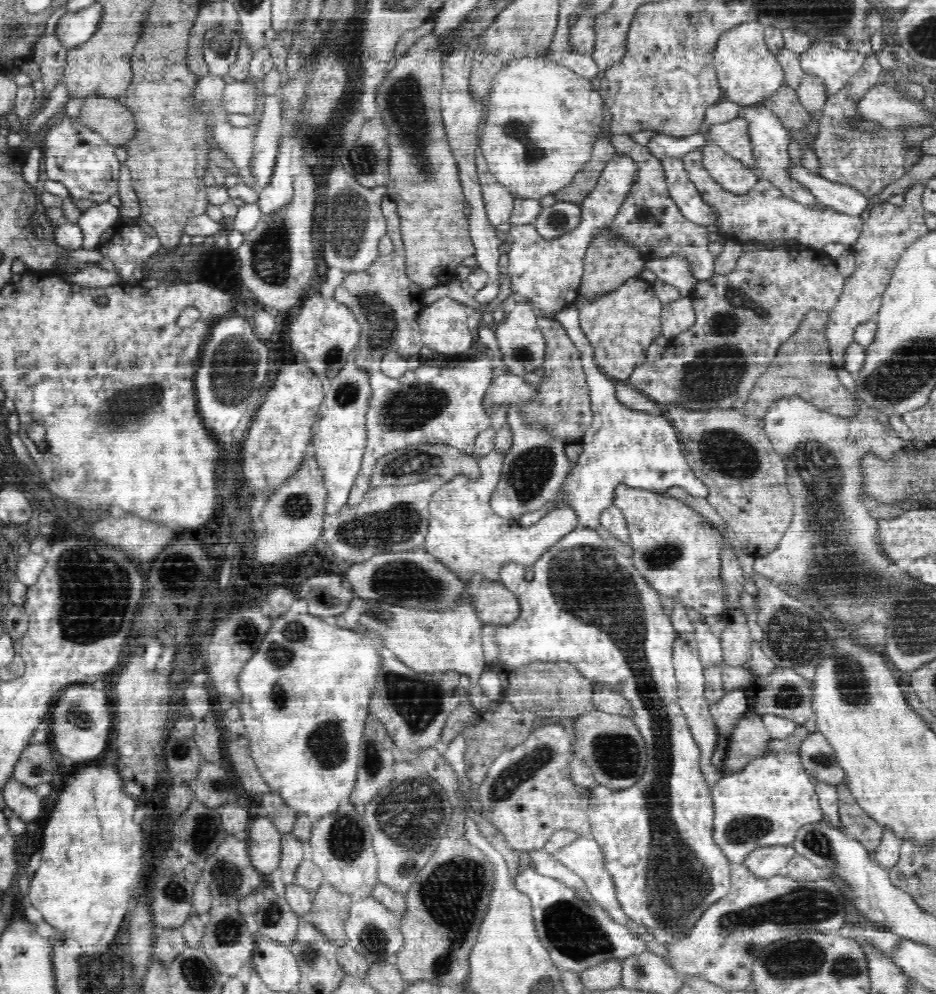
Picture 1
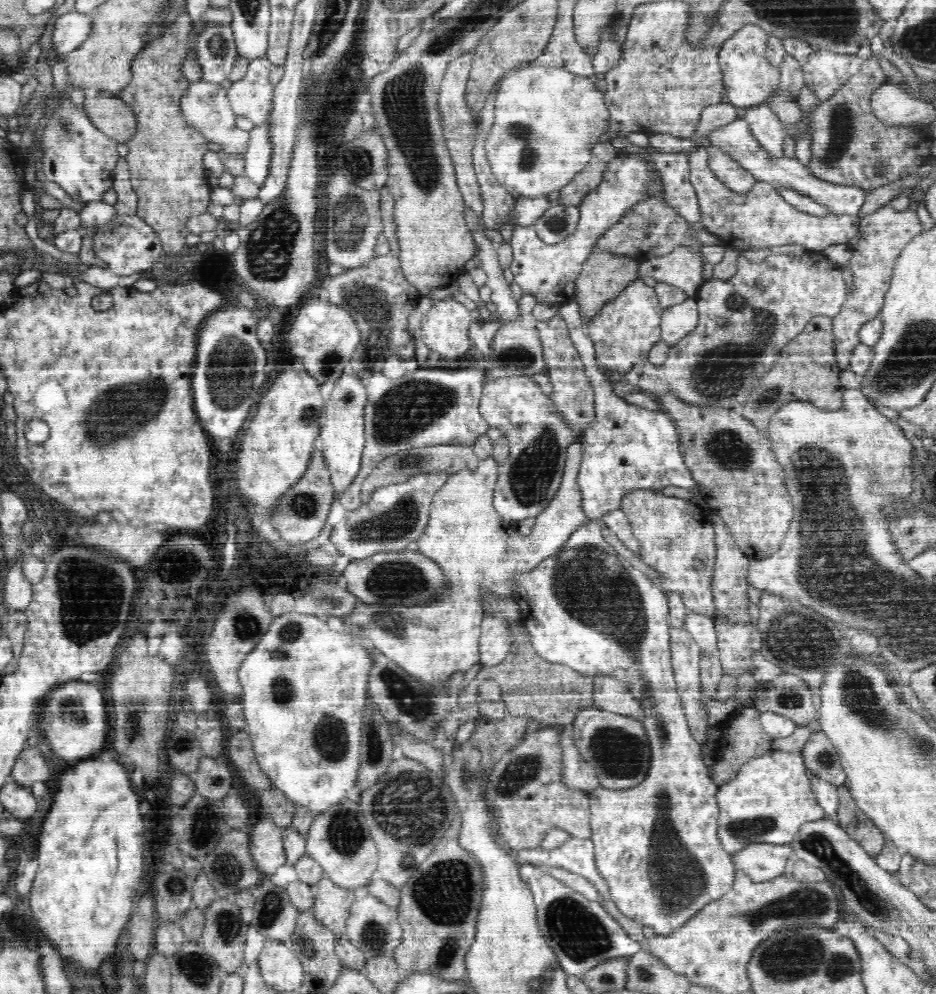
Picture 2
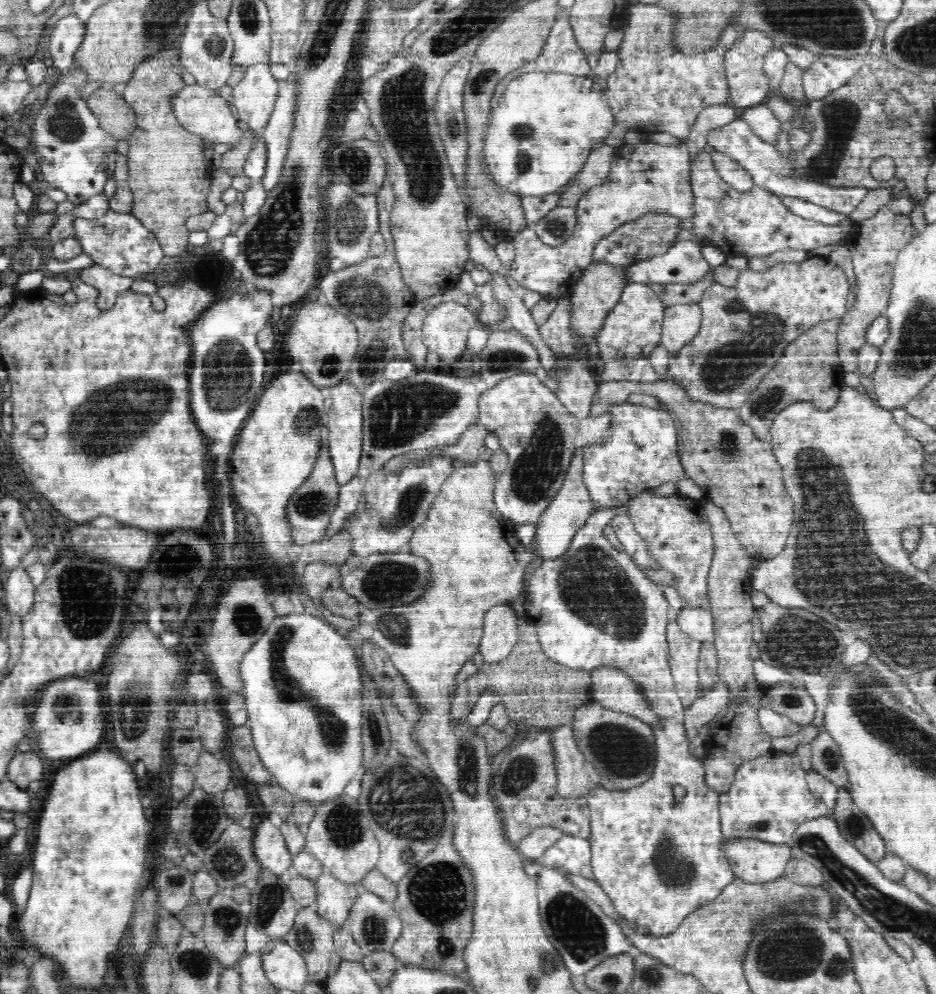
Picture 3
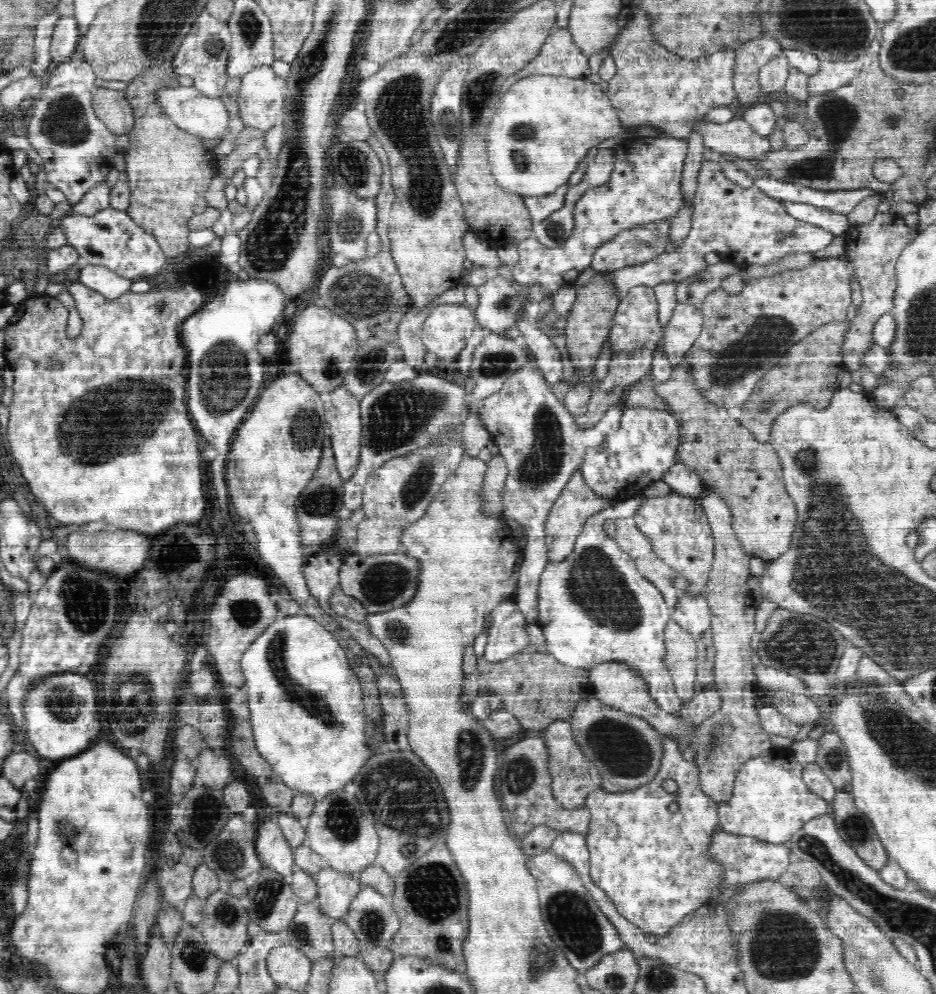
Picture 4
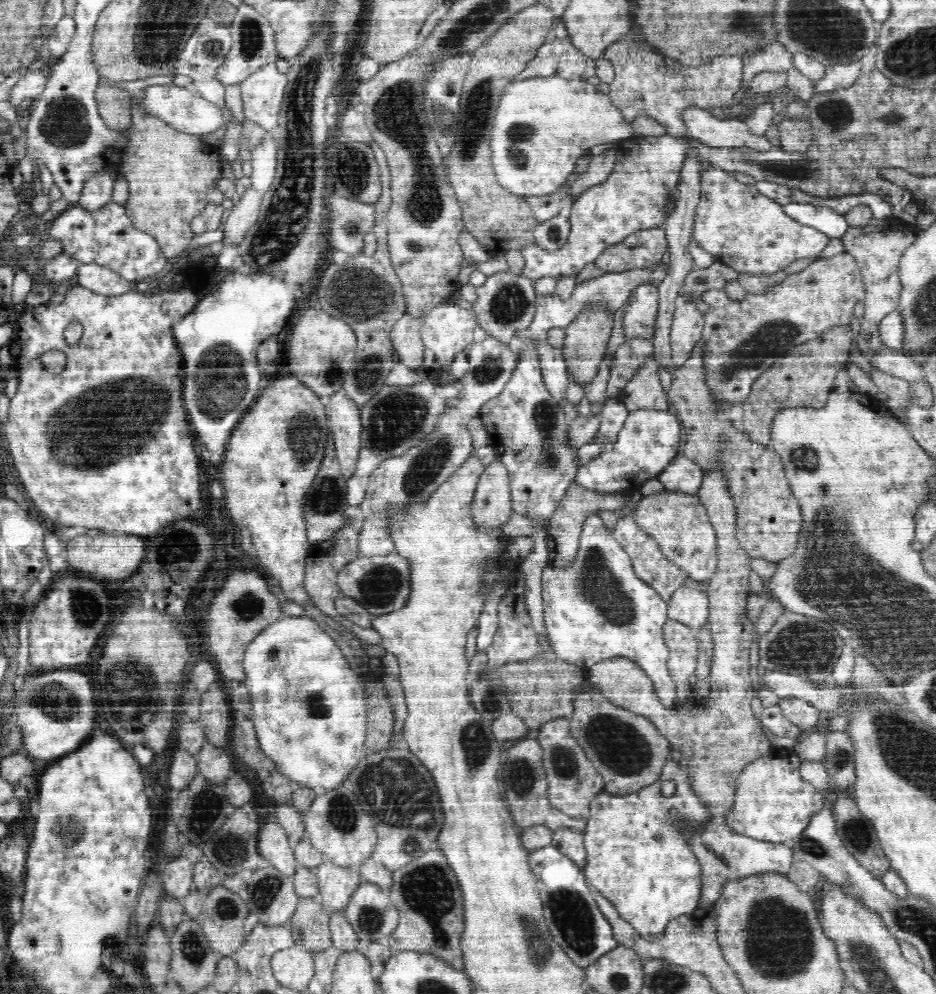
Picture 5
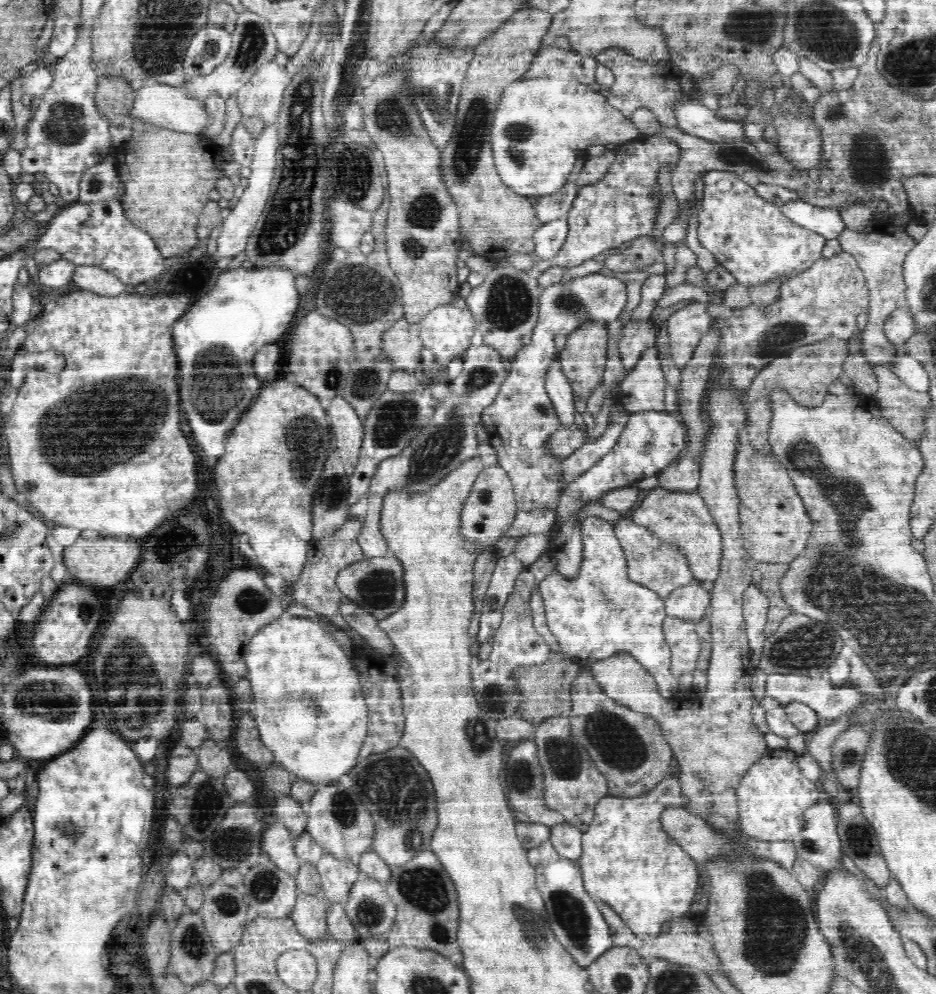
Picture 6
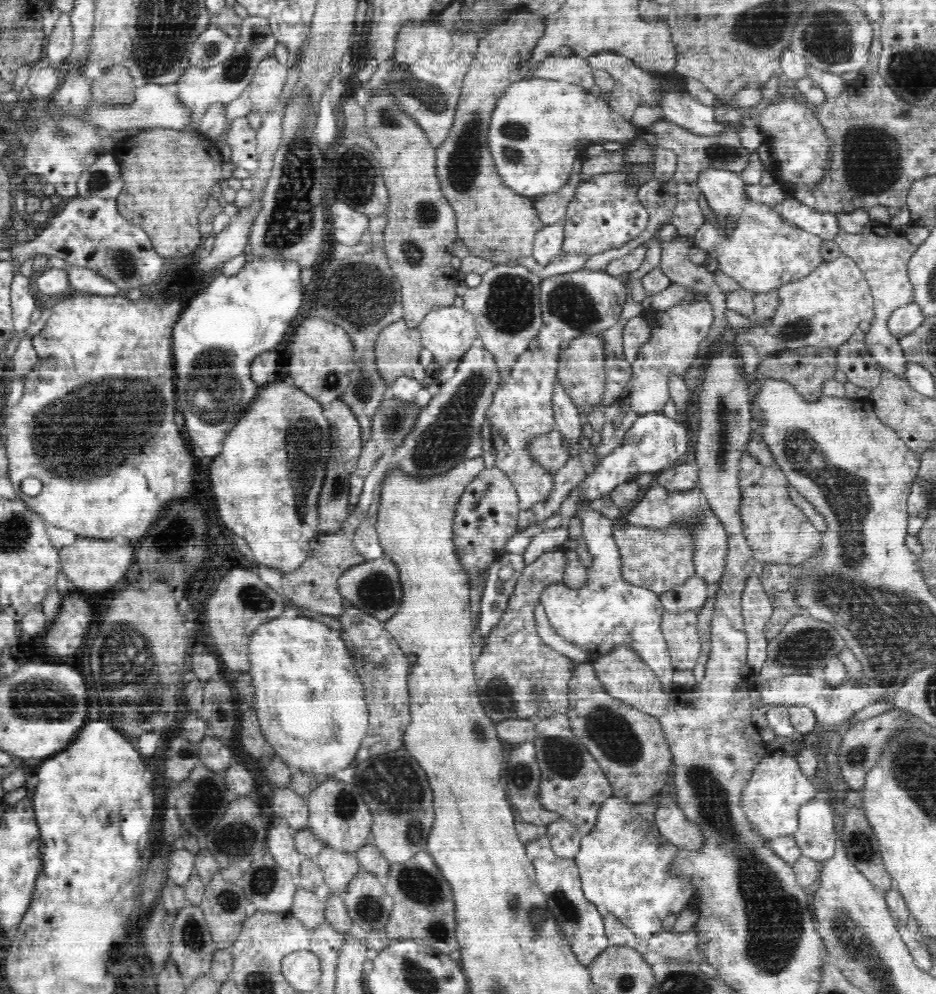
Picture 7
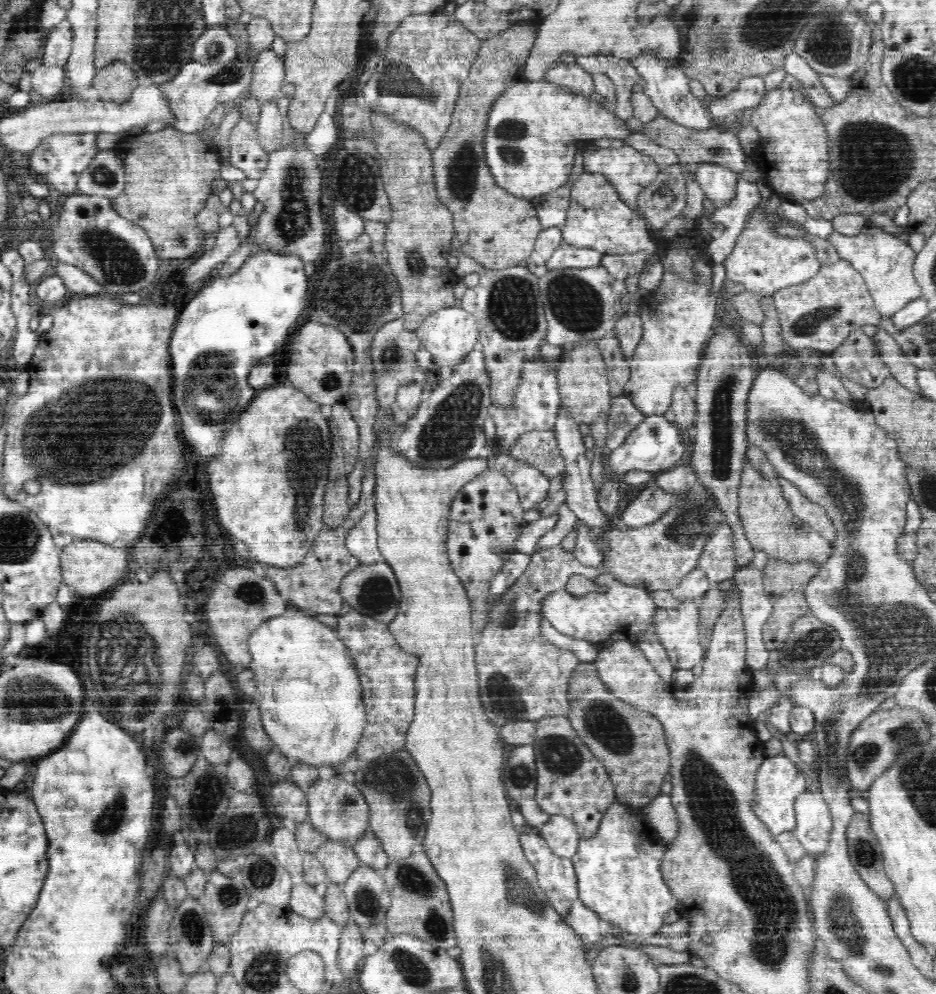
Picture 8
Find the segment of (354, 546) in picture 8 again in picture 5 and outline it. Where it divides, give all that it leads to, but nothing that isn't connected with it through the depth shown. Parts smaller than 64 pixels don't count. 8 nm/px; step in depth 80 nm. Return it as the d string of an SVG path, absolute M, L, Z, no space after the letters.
M486 337L482 342L472 343L466 350L468 356L469 368L458 382L462 384L462 390L459 390L459 395L454 399L455 405L448 407L439 417L438 425L435 429L428 433L423 440L420 440L411 449L408 449L402 456L395 456L392 459L387 459L380 463L380 466L369 477L368 490L364 501L361 504L361 509L365 516L365 521L361 531L359 532L359 554L367 557L376 555L386 555L395 552L394 541L391 536L392 517L399 510L408 510L418 508L420 505L428 502L429 498L435 493L441 484L444 484L461 466L470 458L475 450L472 445L472 435L468 430L468 422L472 418L479 418L480 408L492 400L496 395L504 390L506 383L510 380L512 371L517 365L519 354L513 352L509 346L501 344L495 338Z

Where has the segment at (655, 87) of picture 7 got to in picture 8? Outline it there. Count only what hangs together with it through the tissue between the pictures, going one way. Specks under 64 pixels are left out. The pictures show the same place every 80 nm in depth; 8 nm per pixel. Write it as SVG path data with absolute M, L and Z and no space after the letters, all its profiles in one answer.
M593 55L578 57L577 65L588 74L605 74L615 85L615 110L624 120L632 117L630 99L637 86L645 87L644 78L639 71L626 59L614 55Z

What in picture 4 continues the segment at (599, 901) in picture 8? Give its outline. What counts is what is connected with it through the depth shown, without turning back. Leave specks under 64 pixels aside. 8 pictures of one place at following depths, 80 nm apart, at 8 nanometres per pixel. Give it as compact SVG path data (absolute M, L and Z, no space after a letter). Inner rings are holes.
M670 738L661 740L661 748L660 768L656 776L652 779L652 782L648 782L648 784L644 784L644 786L639 786L635 788L635 790L620 793L610 793L602 788L598 788L599 790L592 792L592 794L586 798L585 804L585 807L590 811L591 818L589 831L585 836L585 841L587 842L590 853L590 870L588 876L606 892L608 898L612 899L613 904L616 905L617 911L624 918L628 919L632 924L635 924L640 930L653 936L667 935L674 926L678 925L679 922L687 916L687 914L694 912L695 909L699 909L700 906L708 900L711 900L712 896L714 896L712 892L714 892L714 890L722 884L722 880L726 878L722 863L718 863L718 861L712 857L712 853L710 853L710 844L712 844L715 834L718 833L718 830L721 828L719 823L718 803L699 786L700 771L698 765L694 766L692 762L686 762L686 760L682 758L682 754L678 752L678 744L676 744L674 740L670 740ZM668 779L674 780L674 782L678 784L678 791L675 794L668 793L662 788L663 781ZM672 802L676 802L678 812L670 812L668 809Z

